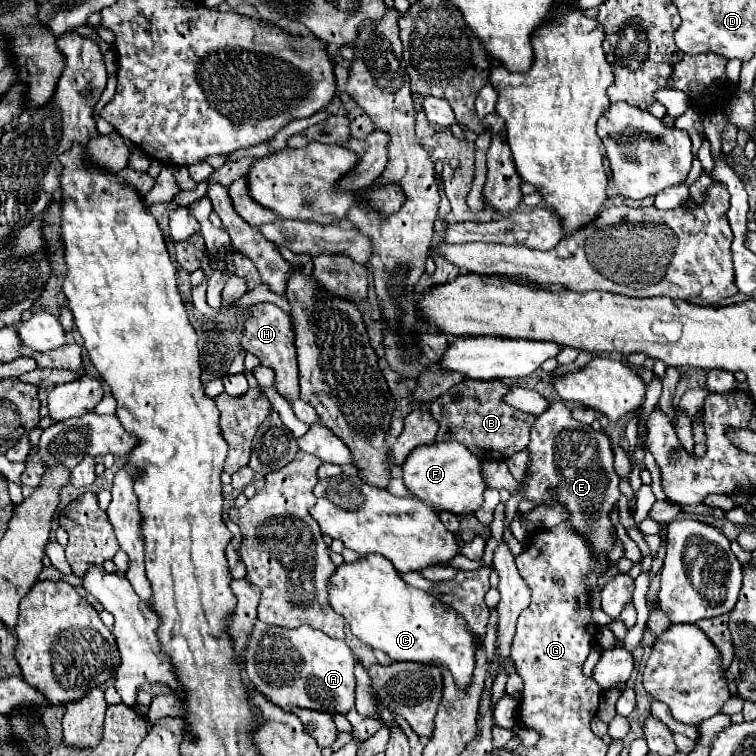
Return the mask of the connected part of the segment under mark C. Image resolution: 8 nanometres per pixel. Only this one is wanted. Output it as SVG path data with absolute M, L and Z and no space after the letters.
M364 557L356 563L342 563L336 567L330 589L330 605L340 613L352 627L352 633L372 649L384 651L392 661L414 661L424 665L434 665L438 669L448 669L454 677L454 683L460 689L470 687L472 673L476 665L476 651L480 647L480 637L468 627L466 619L460 617L452 605L444 605L440 599L432 597L426 591L420 591L408 585L400 573L394 569L392 561L386 557Z

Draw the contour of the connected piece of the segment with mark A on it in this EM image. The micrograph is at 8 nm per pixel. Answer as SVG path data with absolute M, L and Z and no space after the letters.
M256 619L244 657L244 669L254 689L284 711L292 707L306 707L326 713L346 713L354 707L356 659L346 641L332 639L326 633L312 629L310 625L284 629Z

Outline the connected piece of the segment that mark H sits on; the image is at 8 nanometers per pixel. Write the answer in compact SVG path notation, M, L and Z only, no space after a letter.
M258 303L248 309L248 319L244 323L244 339L242 347L256 355L262 365L270 367L276 373L276 391L292 405L296 417L308 425L320 423L320 417L316 415L316 409L300 399L300 385L298 385L298 359L296 359L296 345L294 345L294 325L290 313L282 311L280 307L272 303Z

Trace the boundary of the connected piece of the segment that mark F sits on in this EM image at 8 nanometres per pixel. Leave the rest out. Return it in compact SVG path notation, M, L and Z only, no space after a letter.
M458 441L432 443L416 449L416 453L412 453L412 457L408 457L408 461L402 465L402 471L404 485L414 497L440 511L450 511L456 515L476 513L482 507L484 491L488 489L486 479L482 477L480 459Z

